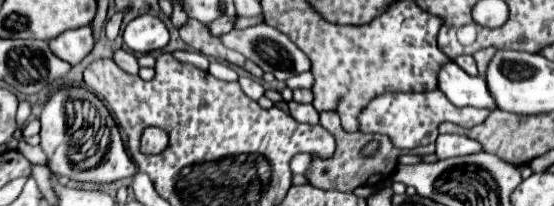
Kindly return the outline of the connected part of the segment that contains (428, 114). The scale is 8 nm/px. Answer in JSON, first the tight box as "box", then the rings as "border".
{"box":[358,90,490,150],"border":[[[440,90],[430,92],[384,92],[382,96],[376,96],[362,108],[358,116],[358,132],[366,134],[386,134],[396,148],[410,150],[424,144],[432,144],[438,136],[438,124],[442,122],[454,122],[462,128],[472,128],[486,120],[490,114],[488,108],[458,108],[448,98],[442,96]]]}

